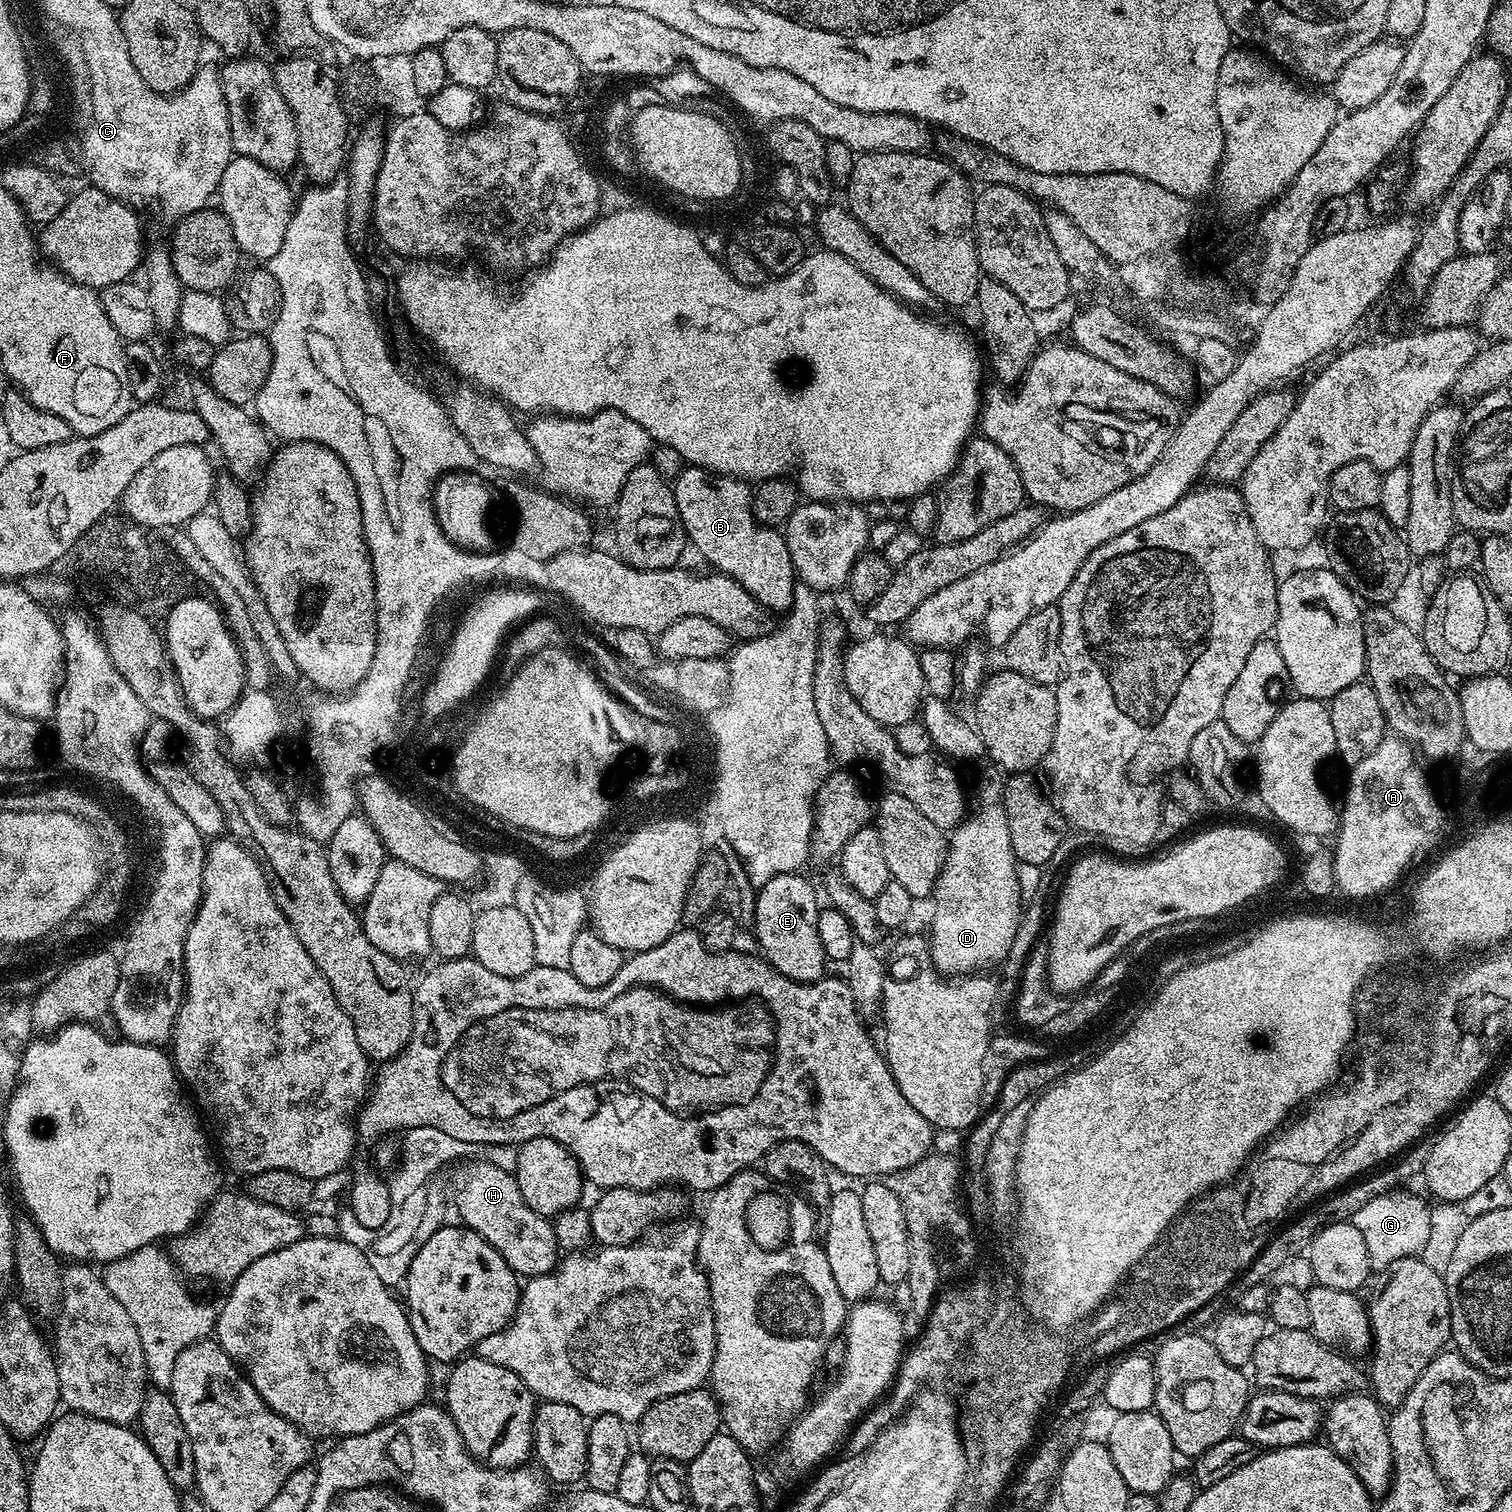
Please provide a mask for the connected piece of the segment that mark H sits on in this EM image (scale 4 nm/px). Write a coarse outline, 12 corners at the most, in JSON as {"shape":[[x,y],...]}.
{"shape":[[474,1162],[458,1176],[463,1225],[522,1278],[552,1272],[551,1221],[515,1175]]}

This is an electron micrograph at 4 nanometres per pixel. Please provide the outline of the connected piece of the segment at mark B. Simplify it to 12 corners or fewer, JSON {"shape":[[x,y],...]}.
{"shape":[[684,466],[672,493],[687,543],[769,612],[798,575],[753,489]]}

